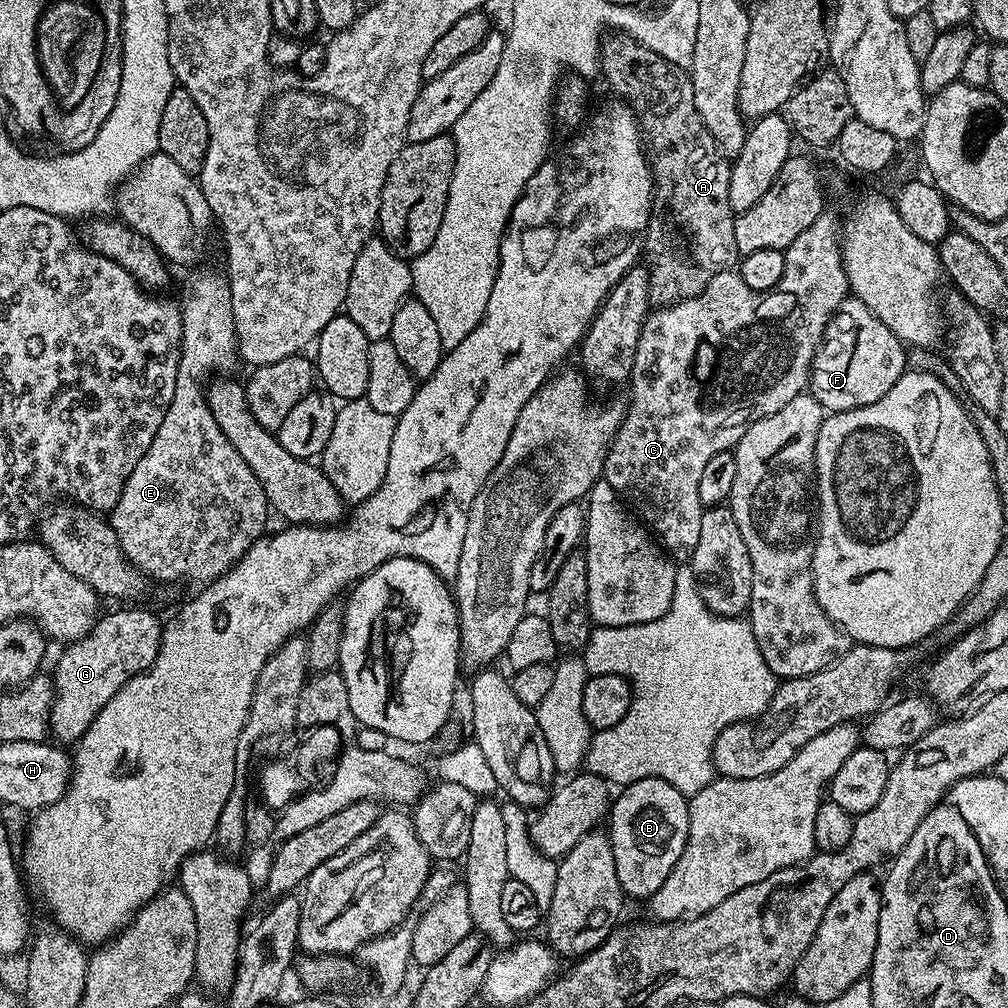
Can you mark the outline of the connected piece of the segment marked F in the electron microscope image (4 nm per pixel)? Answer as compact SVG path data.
M846 299L830 318L820 345L816 347L812 374L808 377L810 395L829 413L870 406L870 402L878 402L878 398L902 378L907 362L904 343L887 326L882 326L861 300Z

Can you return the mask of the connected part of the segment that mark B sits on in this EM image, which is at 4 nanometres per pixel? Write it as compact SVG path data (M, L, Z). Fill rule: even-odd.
M642 778L638 782L627 785L620 797L610 804L610 815L606 820L606 835L614 850L614 870L618 870L618 882L625 897L641 902L647 901L658 890L662 890L662 882L670 878L670 870L682 858L682 850L688 841L688 801L670 782L662 778Z

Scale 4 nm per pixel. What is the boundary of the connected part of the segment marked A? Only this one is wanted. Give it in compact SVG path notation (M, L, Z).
M608 34L600 45L600 67L615 95L632 108L640 124L646 145L648 162L652 166L652 217L644 231L643 255L649 272L649 302L653 309L668 308L671 304L694 298L720 272L729 271L737 263L738 253L734 242L736 216L730 206L728 183L730 168L717 148L710 130L694 106L692 77L674 62L666 62L654 50L646 50L634 38L623 34Z

